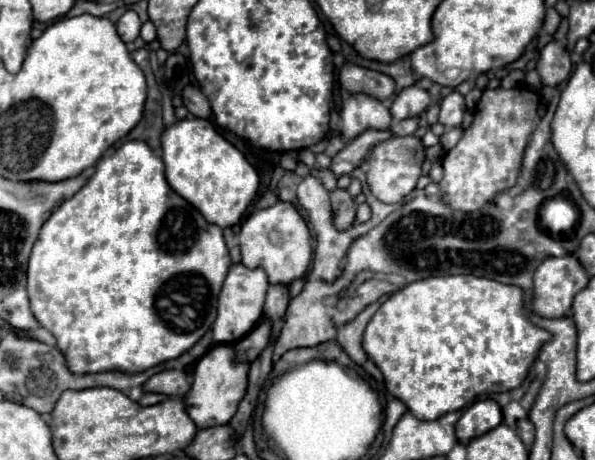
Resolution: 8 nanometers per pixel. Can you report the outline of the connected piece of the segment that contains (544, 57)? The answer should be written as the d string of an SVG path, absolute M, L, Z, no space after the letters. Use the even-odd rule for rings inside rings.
M557 40L549 42L541 50L541 56L537 60L537 72L545 86L561 84L571 72L571 56L567 48Z

